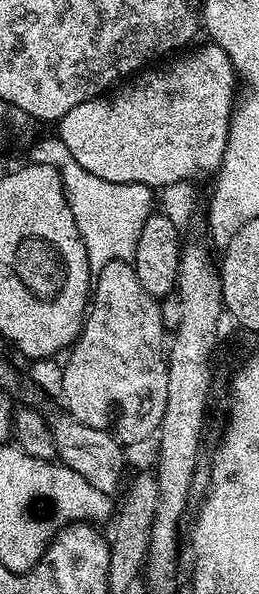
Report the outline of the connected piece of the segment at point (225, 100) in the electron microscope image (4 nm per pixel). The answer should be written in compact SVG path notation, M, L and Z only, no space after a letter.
M195 44L189 51L179 52L165 63L131 76L101 97L76 103L76 107L56 123L56 136L68 147L68 155L72 155L84 171L92 171L92 175L100 175L100 179L108 179L108 183L140 183L155 191L161 190L163 185L193 182L194 177L209 178L217 174L224 159L230 117L236 104L236 74L219 45L205 44Z

